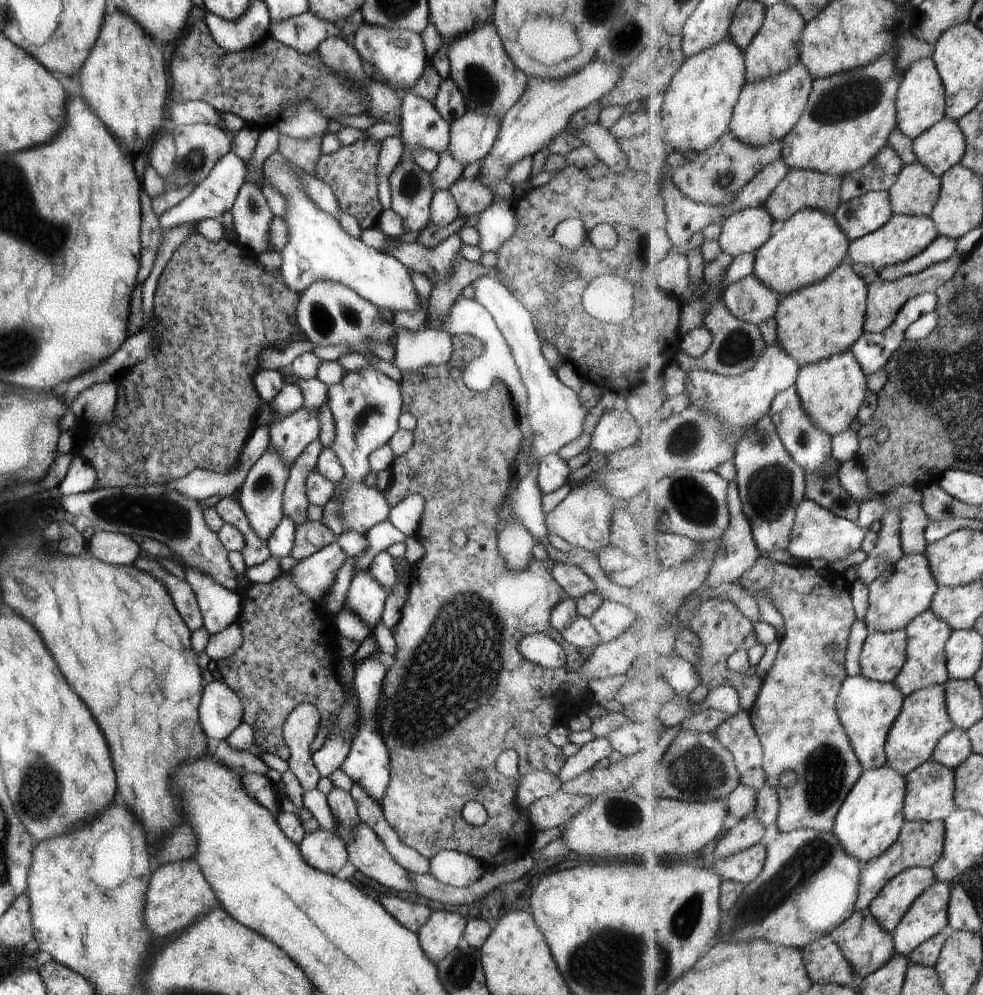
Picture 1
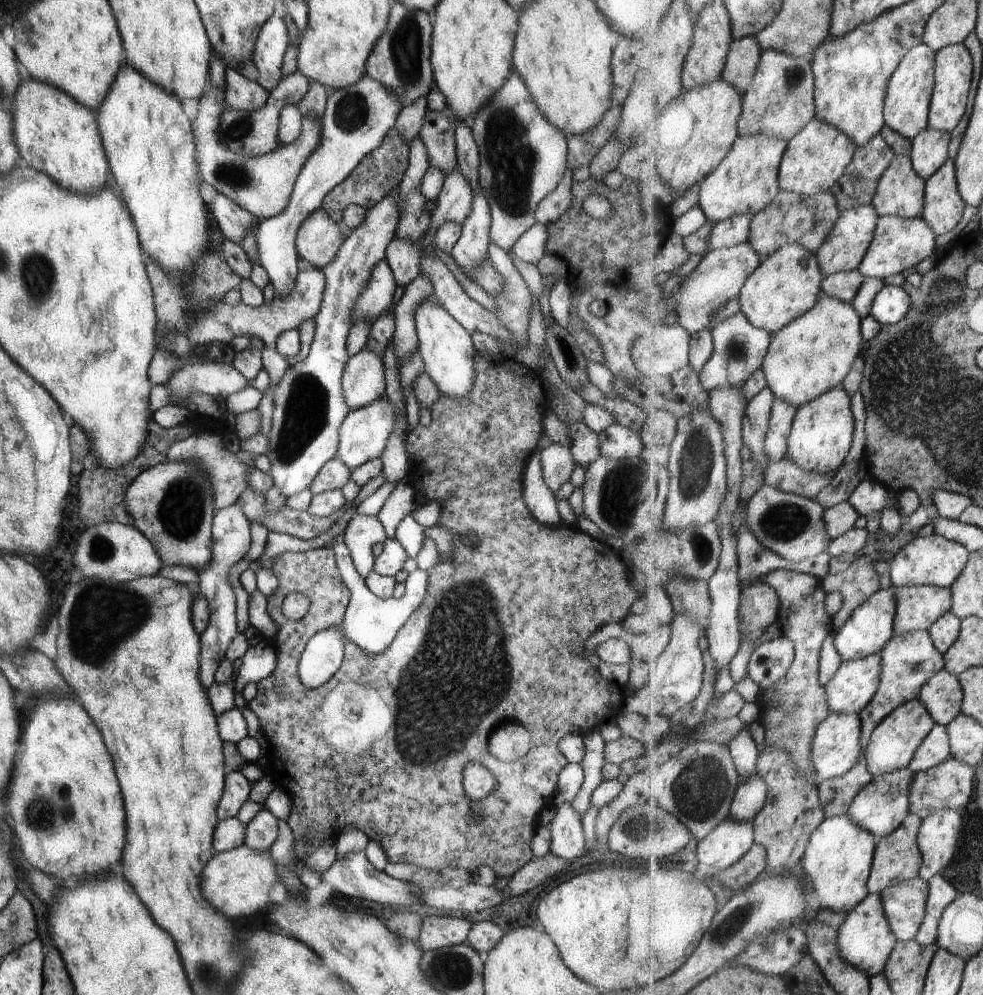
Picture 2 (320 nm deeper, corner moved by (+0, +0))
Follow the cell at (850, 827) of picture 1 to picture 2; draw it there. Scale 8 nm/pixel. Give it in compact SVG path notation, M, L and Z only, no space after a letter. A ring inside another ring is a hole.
M847 814L825 819L810 835L802 865L818 908L849 914L867 898L877 842L872 833L855 824Z

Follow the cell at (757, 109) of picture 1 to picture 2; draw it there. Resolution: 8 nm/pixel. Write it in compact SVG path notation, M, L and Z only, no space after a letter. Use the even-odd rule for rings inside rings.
M767 135L737 137L729 154L715 172L699 186L699 206L714 223L735 215L752 214L764 210L780 194L780 166L789 141Z

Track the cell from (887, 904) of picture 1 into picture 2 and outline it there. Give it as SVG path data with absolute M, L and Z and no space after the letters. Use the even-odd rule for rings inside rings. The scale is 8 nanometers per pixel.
M875 893L874 895L867 895L861 904L858 904L853 911L845 916L838 936L838 952L843 960L863 971L872 979L884 972L897 943L896 934L889 926L883 908L882 896Z

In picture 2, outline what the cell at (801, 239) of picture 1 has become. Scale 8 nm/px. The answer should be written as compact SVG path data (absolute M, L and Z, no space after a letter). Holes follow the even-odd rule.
M796 244L786 245L763 260L748 278L740 292L740 310L753 326L766 330L771 336L776 335L819 302L824 278L816 254Z

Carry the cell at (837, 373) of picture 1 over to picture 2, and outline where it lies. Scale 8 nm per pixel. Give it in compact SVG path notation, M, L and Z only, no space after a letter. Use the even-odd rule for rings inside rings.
M841 387L827 392L799 407L788 438L788 457L798 467L818 475L831 475L845 464L852 442L856 420L852 399Z

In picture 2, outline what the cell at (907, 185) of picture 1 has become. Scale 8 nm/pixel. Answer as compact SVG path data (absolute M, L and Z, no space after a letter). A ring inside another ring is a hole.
M896 155L881 177L872 205L880 217L924 216L927 181L916 171L911 156Z

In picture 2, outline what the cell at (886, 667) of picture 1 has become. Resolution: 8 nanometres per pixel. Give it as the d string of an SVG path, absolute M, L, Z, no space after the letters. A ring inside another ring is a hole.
M882 653L843 663L836 668L834 677L828 682L828 685L824 685L830 714L850 715L863 711L876 695L880 685L881 671Z

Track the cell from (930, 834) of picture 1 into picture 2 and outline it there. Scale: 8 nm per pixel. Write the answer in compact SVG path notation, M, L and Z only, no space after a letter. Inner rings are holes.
M909 813L904 823L889 836L878 840L876 844L872 871L868 880L868 891L871 895L880 894L886 888L895 886L905 881L916 879L920 876L920 870L923 864L920 845L917 844L917 837L921 828L923 819L916 814Z

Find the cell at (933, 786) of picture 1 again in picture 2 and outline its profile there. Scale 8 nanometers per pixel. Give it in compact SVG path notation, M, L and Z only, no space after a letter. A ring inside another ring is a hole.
M907 767L892 773L874 776L868 786L855 797L846 814L855 824L872 833L877 840L893 834L904 823L905 817L911 813L908 796L914 774Z

